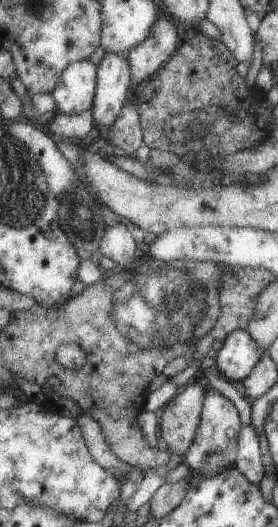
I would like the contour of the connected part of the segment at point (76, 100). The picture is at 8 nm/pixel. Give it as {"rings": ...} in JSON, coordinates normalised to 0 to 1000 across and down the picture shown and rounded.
{"rings":[[[309,112],[270,118],[237,131],[227,154],[191,175],[212,213],[288,216],[335,199],[349,167],[353,127]]]}

